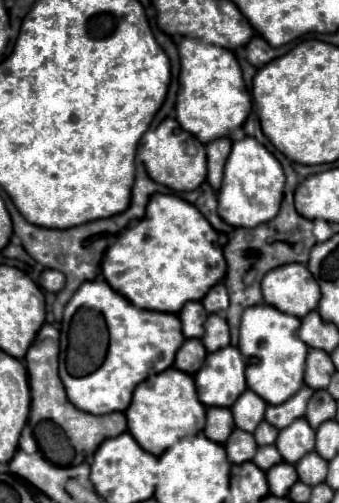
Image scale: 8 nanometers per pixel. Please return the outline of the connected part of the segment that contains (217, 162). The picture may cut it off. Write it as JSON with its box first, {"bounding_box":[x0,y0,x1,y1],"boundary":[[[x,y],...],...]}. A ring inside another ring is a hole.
{"bounding_box":[207,139,231,191],"boundary":[[[217,139],[217,141],[211,141],[207,147],[207,183],[219,191],[221,187],[221,177],[223,177],[223,167],[225,167],[225,161],[229,157],[229,149],[231,149],[231,139]]]}

